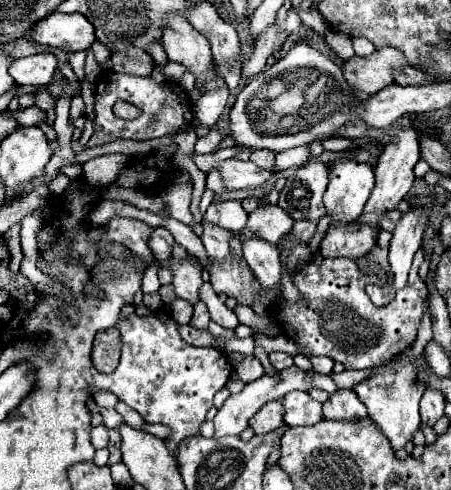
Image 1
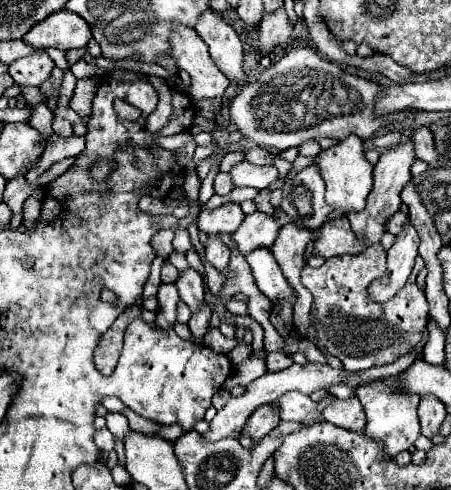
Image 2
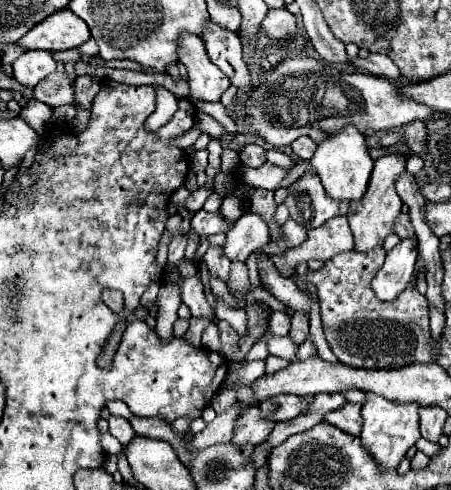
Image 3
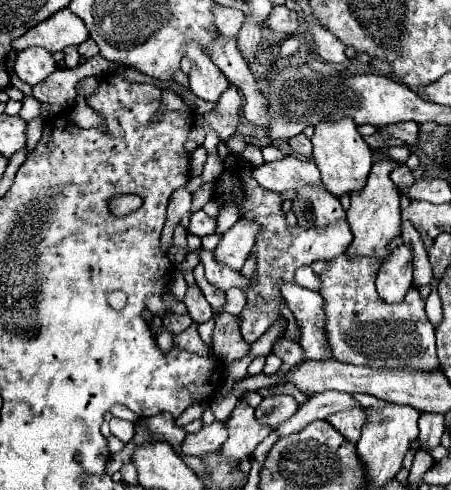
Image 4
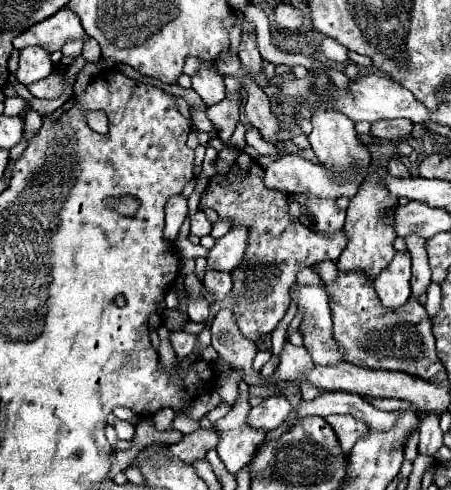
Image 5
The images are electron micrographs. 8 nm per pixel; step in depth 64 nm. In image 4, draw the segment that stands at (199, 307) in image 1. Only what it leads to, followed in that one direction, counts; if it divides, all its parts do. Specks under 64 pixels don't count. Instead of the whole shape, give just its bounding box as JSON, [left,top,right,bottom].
[174,324,212,356]

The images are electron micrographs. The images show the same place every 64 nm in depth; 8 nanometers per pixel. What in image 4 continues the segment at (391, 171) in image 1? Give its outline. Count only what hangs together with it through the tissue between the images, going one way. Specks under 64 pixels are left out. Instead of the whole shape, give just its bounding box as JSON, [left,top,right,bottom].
[346,162,400,262]

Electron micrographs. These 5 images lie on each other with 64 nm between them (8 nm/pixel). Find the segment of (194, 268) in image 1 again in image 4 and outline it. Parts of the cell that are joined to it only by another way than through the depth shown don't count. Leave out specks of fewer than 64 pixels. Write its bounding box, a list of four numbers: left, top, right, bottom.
[184,286,214,322]

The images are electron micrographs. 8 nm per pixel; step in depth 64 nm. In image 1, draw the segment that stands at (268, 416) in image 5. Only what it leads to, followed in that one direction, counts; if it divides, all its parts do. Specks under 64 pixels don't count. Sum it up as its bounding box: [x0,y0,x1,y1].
[284,392,322,426]

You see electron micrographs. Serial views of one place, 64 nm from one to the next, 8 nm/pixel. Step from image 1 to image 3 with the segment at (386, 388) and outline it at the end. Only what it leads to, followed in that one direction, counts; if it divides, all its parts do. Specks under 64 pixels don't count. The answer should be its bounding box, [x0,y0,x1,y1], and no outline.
[362,394,420,470]

